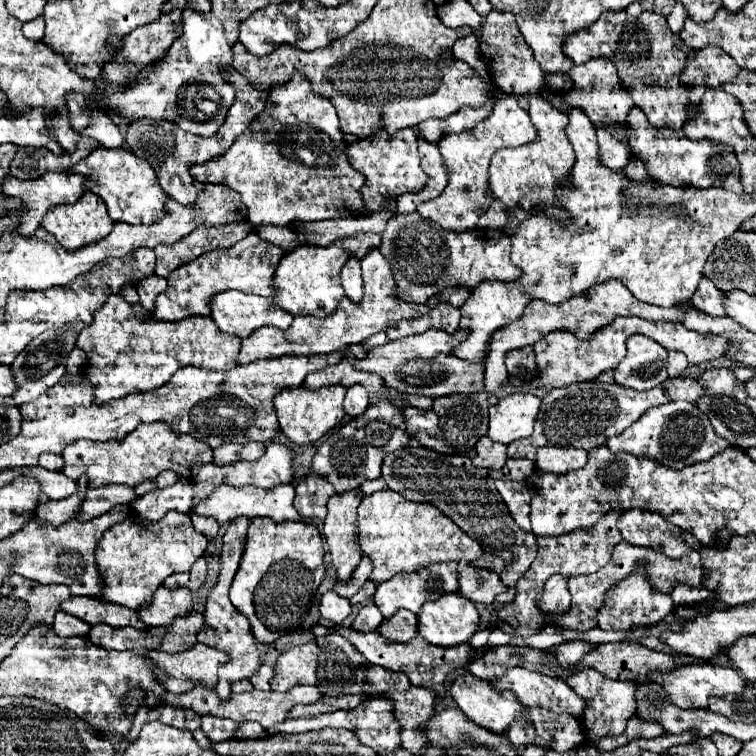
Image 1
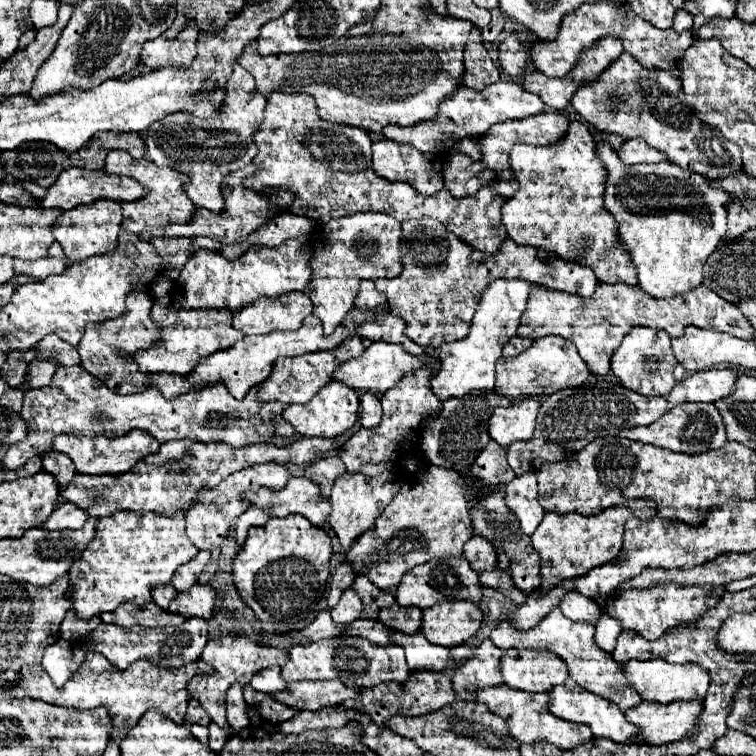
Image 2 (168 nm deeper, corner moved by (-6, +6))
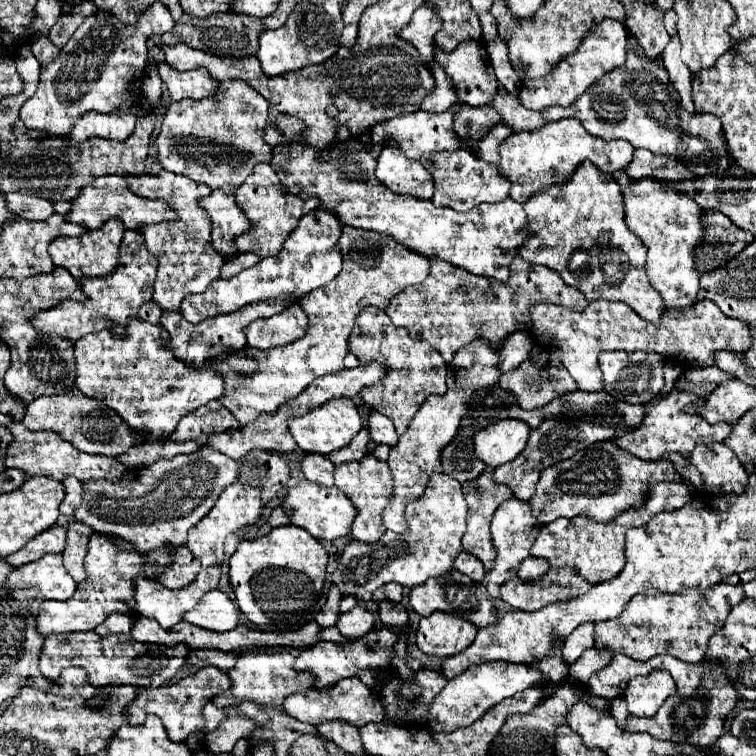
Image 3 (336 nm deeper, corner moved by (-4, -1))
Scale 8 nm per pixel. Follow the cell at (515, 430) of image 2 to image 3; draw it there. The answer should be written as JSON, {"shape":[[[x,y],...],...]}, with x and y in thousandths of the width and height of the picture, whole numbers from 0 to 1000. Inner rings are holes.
{"shape":[[[683,554],[656,557],[624,578],[627,599],[646,618],[672,612],[683,607],[688,597],[696,591],[698,570],[701,565]]]}

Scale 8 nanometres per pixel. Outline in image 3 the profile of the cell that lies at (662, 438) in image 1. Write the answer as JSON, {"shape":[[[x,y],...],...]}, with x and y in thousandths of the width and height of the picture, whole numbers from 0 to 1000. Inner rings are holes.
{"shape":[[[889,517],[889,520],[878,522],[876,528],[870,528],[860,538],[857,549],[852,552],[852,560],[844,567],[825,573],[823,578],[815,581],[815,586],[823,594],[828,594],[836,602],[841,602],[844,607],[868,610],[868,607],[873,607],[881,599],[913,602],[921,589],[942,589],[942,586],[958,583],[966,570],[968,570],[968,562],[966,560],[944,560],[944,562],[939,562],[937,557],[931,557],[923,549],[913,549],[907,544],[899,544],[897,541],[897,530],[892,533],[892,517]]]}

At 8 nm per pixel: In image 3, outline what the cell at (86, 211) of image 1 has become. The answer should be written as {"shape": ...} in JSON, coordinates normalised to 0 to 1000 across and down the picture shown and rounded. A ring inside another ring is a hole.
{"shape":[[[156,290],[138,295],[135,306],[114,306],[106,313],[79,313],[66,324],[66,337],[74,353],[85,353],[101,372],[111,366],[140,366],[156,353],[156,332],[164,313],[164,298]]]}

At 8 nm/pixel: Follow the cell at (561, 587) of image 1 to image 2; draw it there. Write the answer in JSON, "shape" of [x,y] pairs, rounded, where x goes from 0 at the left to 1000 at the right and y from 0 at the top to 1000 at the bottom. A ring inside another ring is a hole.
{"shape":[[[765,780],[746,783],[741,794],[741,807],[754,820],[775,820],[775,823],[791,823],[796,810],[791,810],[791,802],[786,802],[783,794],[770,788]]]}

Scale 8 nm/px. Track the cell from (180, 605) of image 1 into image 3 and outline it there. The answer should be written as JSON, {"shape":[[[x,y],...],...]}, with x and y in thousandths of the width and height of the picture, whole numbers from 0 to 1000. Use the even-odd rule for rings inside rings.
{"shape":[[[283,779],[267,790],[262,806],[243,813],[243,821],[278,835],[304,835],[315,827],[315,816],[315,800],[296,782]]]}

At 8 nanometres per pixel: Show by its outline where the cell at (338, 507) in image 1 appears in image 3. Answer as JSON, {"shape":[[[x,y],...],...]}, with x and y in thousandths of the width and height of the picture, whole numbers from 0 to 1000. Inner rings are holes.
{"shape":[[[484,602],[476,610],[466,610],[466,612],[450,612],[442,623],[444,631],[444,644],[450,644],[455,649],[455,655],[468,665],[468,671],[474,673],[474,684],[471,692],[466,694],[466,710],[481,718],[497,718],[505,708],[508,708],[508,692],[503,687],[503,679],[508,676],[513,660],[516,660],[516,649],[519,649],[519,628],[513,620],[511,610],[497,607],[495,602]]]}

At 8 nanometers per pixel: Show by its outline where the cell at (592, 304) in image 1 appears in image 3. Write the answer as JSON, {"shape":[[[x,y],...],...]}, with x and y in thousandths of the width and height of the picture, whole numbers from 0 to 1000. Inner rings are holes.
{"shape":[[[796,396],[780,401],[772,414],[751,411],[751,406],[714,401],[704,406],[701,422],[701,443],[706,443],[706,451],[743,478],[770,517],[796,515],[796,496],[788,480],[794,464],[860,464],[902,480],[918,478],[921,485],[944,485],[947,464],[979,470],[995,459],[989,430],[979,427],[979,422],[960,419],[950,406],[942,406],[942,401],[923,401],[921,406],[910,406],[905,411],[886,409],[878,414],[873,433],[852,427],[852,422],[847,422],[847,417],[841,417],[828,401]]]}

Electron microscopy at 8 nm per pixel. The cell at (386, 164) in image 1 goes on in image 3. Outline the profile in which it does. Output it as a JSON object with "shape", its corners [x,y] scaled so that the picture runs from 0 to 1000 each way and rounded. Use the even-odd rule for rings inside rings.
{"shape":[[[508,194],[500,208],[497,234],[524,258],[571,263],[571,231],[553,213],[537,210],[529,197]]]}

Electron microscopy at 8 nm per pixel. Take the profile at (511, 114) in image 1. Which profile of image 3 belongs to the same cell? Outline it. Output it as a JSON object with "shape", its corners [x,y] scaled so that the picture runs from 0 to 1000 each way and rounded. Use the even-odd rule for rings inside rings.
{"shape":[[[741,157],[733,163],[722,163],[706,173],[688,173],[675,179],[667,189],[661,189],[661,226],[677,239],[677,263],[685,269],[696,269],[704,258],[717,253],[720,247],[749,242],[767,216],[780,213],[794,226],[810,231],[817,224],[828,224],[839,208],[839,194],[831,187],[799,187],[794,181],[778,179],[765,157]]]}

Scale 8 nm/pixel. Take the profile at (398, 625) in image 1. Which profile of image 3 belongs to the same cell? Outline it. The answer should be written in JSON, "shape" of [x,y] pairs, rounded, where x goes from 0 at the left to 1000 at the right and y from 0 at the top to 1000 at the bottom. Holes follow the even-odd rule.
{"shape":[[[505,795],[500,800],[500,813],[505,819],[505,824],[511,829],[521,829],[521,832],[532,832],[540,829],[540,811],[534,806],[532,798],[519,798],[519,795]]]}

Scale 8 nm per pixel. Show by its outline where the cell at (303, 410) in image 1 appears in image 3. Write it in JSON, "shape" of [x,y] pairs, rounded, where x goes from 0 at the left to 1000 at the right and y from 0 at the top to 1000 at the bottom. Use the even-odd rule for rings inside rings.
{"shape":[[[442,528],[434,530],[429,538],[410,544],[407,549],[384,554],[384,573],[392,581],[394,591],[405,599],[437,602],[439,597],[458,591],[476,567],[479,567],[479,552],[463,528]]]}

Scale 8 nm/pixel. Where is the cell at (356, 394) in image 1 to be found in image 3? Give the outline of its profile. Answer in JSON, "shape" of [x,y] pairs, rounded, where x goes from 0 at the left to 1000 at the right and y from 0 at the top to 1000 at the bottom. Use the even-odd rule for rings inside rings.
{"shape":[[[492,546],[489,549],[489,570],[492,570],[492,581],[500,589],[521,591],[526,586],[526,573],[524,573],[519,557],[513,552],[508,552],[505,546]]]}

